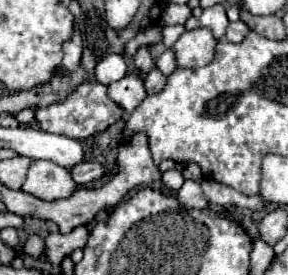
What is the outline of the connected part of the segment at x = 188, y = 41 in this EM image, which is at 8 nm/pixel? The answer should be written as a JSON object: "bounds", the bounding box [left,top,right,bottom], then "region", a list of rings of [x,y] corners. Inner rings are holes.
{"bounds":[175,27,217,69],"region":[[[199,27],[193,31],[185,31],[177,43],[175,43],[175,57],[179,67],[199,69],[203,65],[209,65],[215,57],[217,39],[213,37],[211,29]]]}

